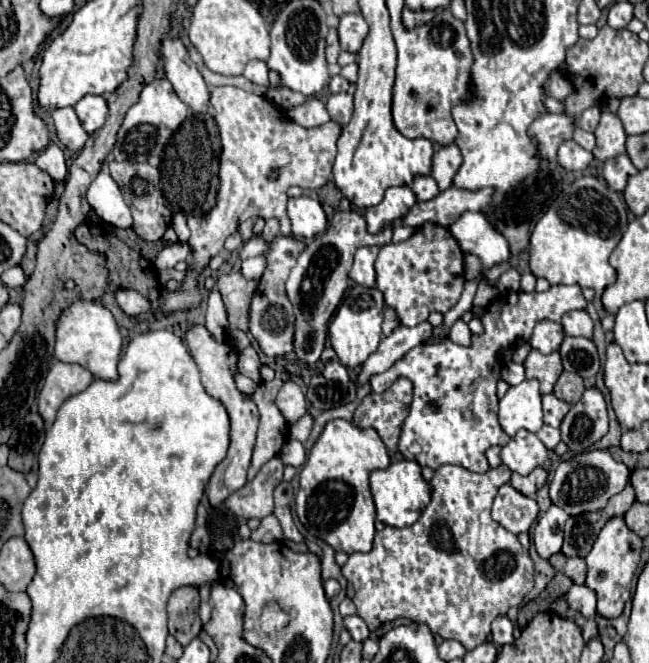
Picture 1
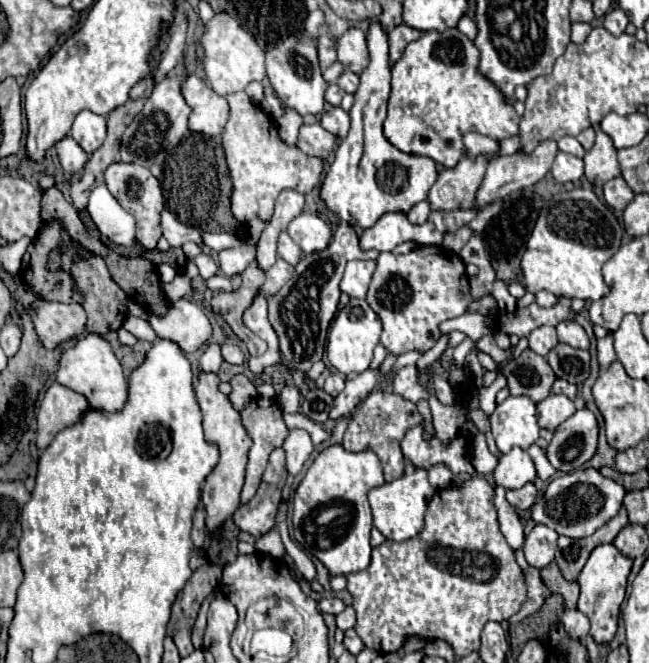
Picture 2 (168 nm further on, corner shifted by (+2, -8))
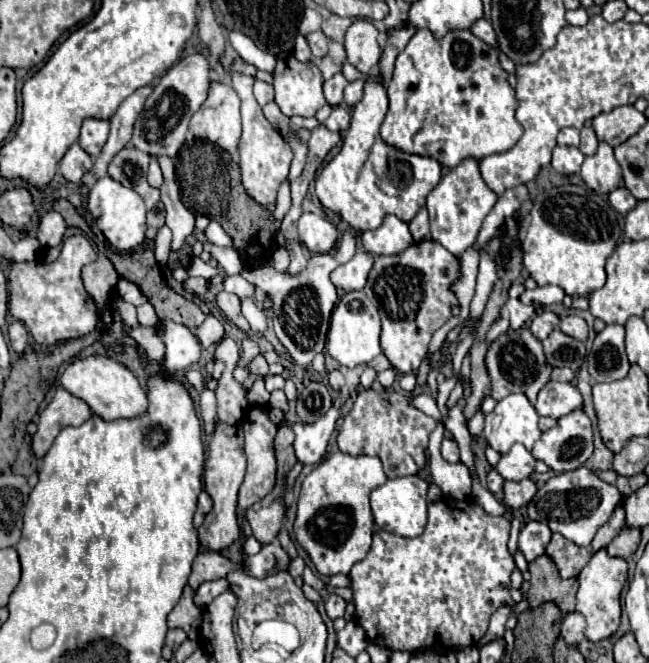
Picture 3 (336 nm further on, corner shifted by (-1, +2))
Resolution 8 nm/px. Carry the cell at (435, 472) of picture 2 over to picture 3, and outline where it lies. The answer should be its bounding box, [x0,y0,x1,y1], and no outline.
[442,439,460,463]

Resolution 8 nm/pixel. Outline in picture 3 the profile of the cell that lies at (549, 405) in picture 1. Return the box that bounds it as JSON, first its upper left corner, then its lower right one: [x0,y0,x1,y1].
[534,381,582,419]

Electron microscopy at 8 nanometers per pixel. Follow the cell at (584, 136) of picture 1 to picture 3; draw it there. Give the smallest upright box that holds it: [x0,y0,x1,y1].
[558,127,580,145]

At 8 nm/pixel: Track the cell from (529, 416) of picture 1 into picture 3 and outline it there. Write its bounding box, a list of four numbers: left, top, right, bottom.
[482,393,540,455]

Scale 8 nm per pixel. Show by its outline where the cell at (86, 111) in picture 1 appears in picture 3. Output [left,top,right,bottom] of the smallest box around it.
[80,119,108,157]

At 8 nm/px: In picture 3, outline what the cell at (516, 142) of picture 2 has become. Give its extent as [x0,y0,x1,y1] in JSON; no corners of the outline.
[426,159,498,257]

